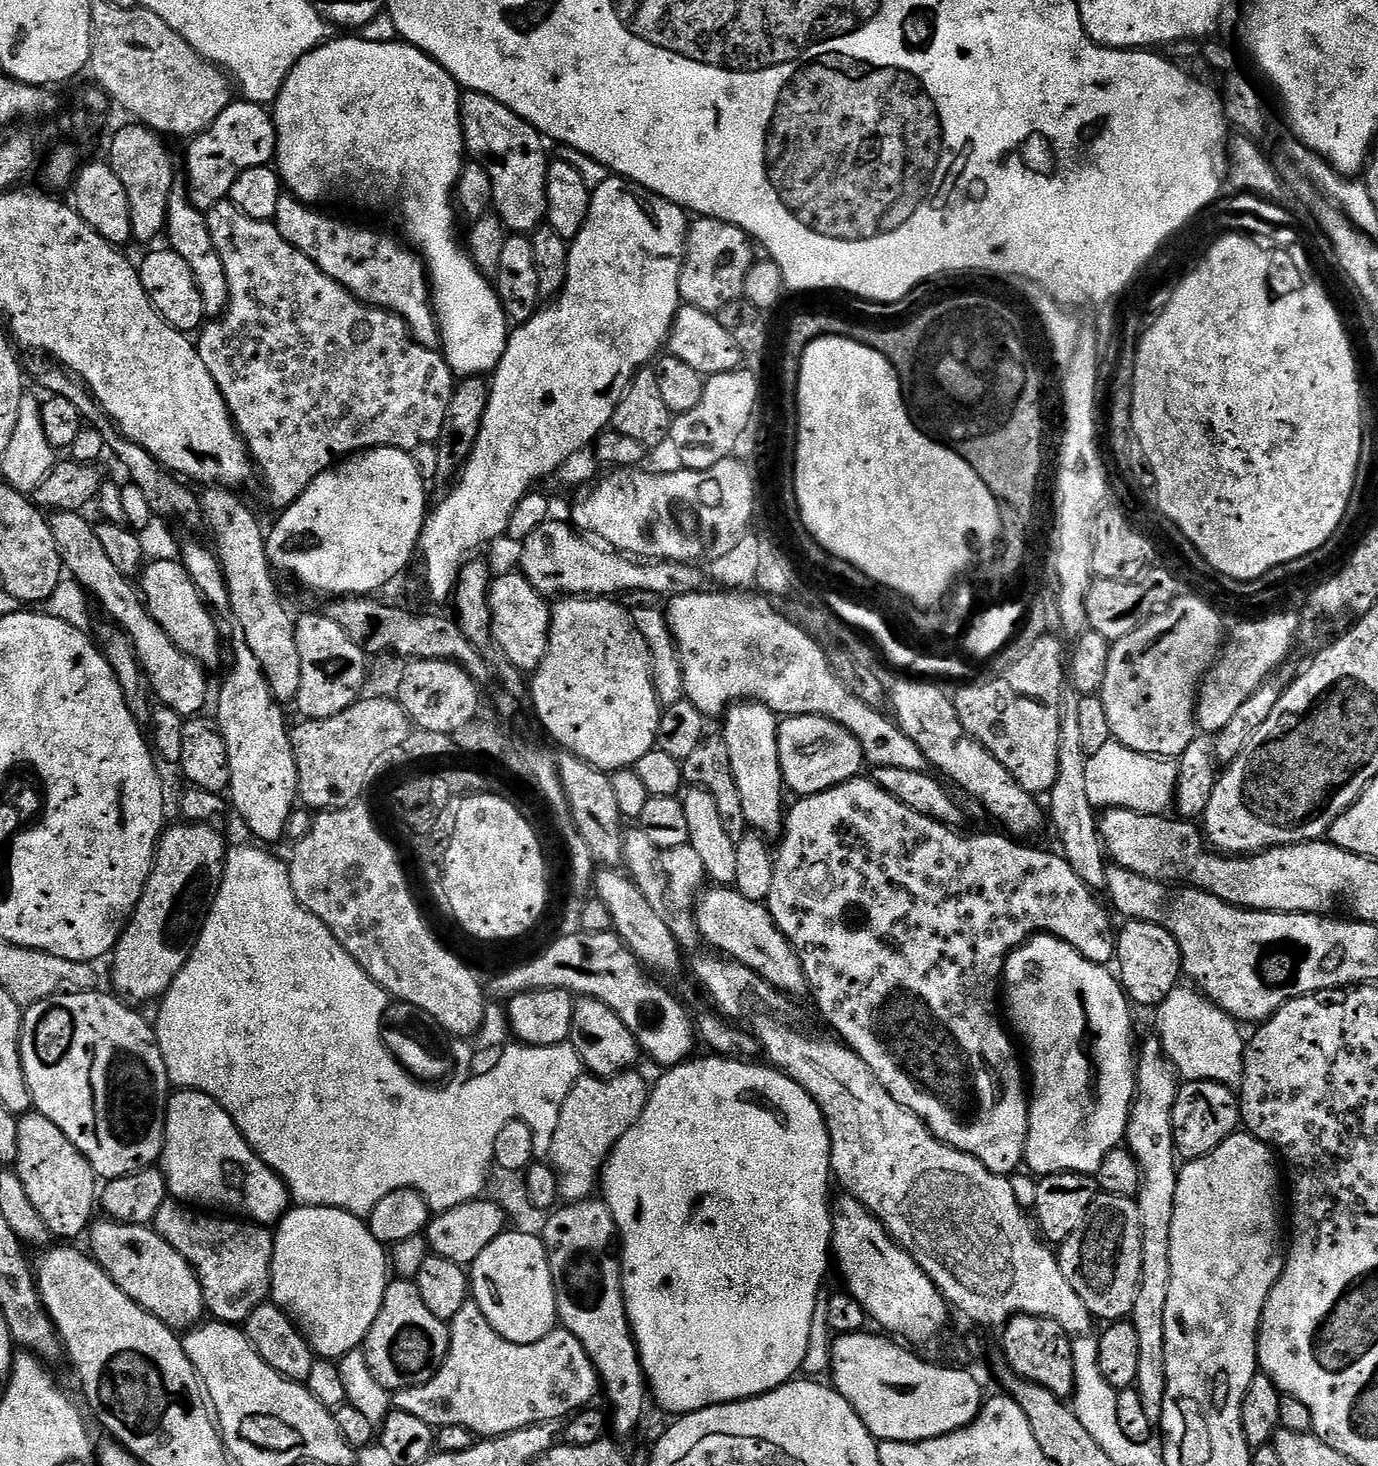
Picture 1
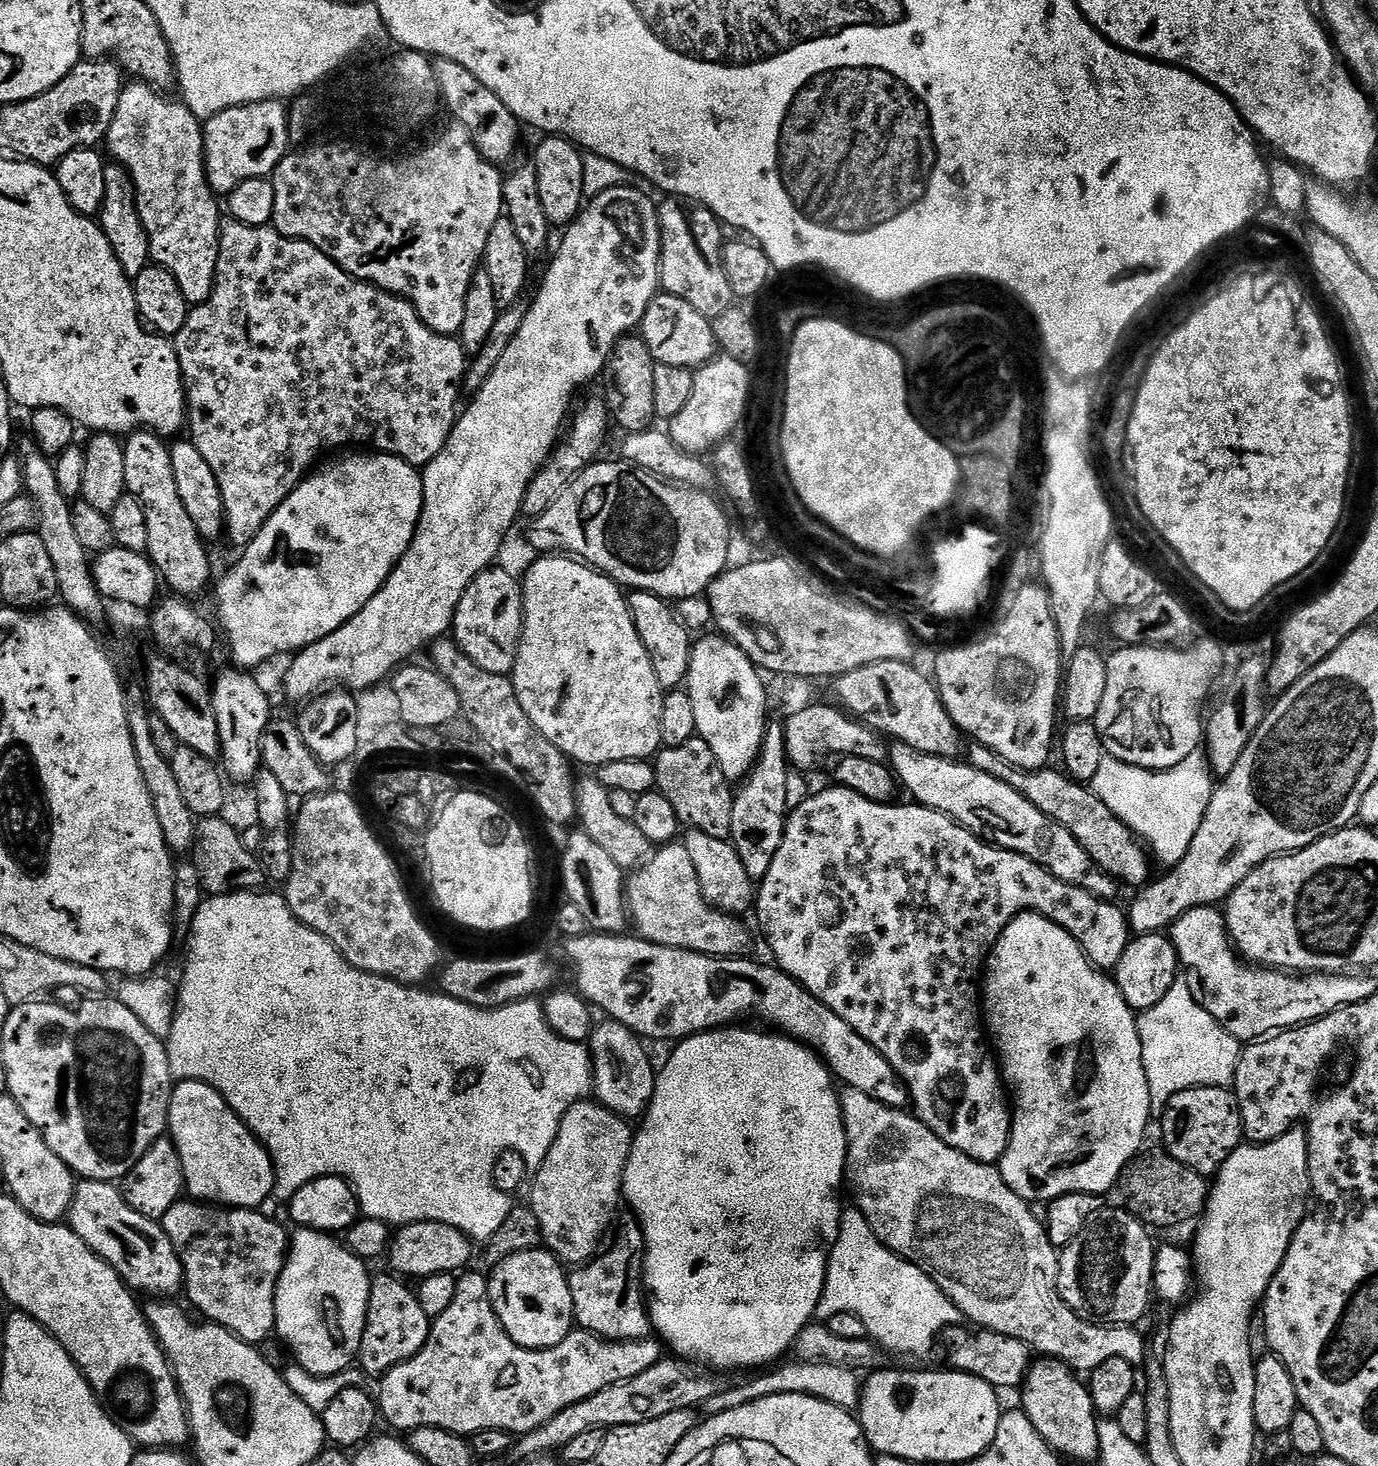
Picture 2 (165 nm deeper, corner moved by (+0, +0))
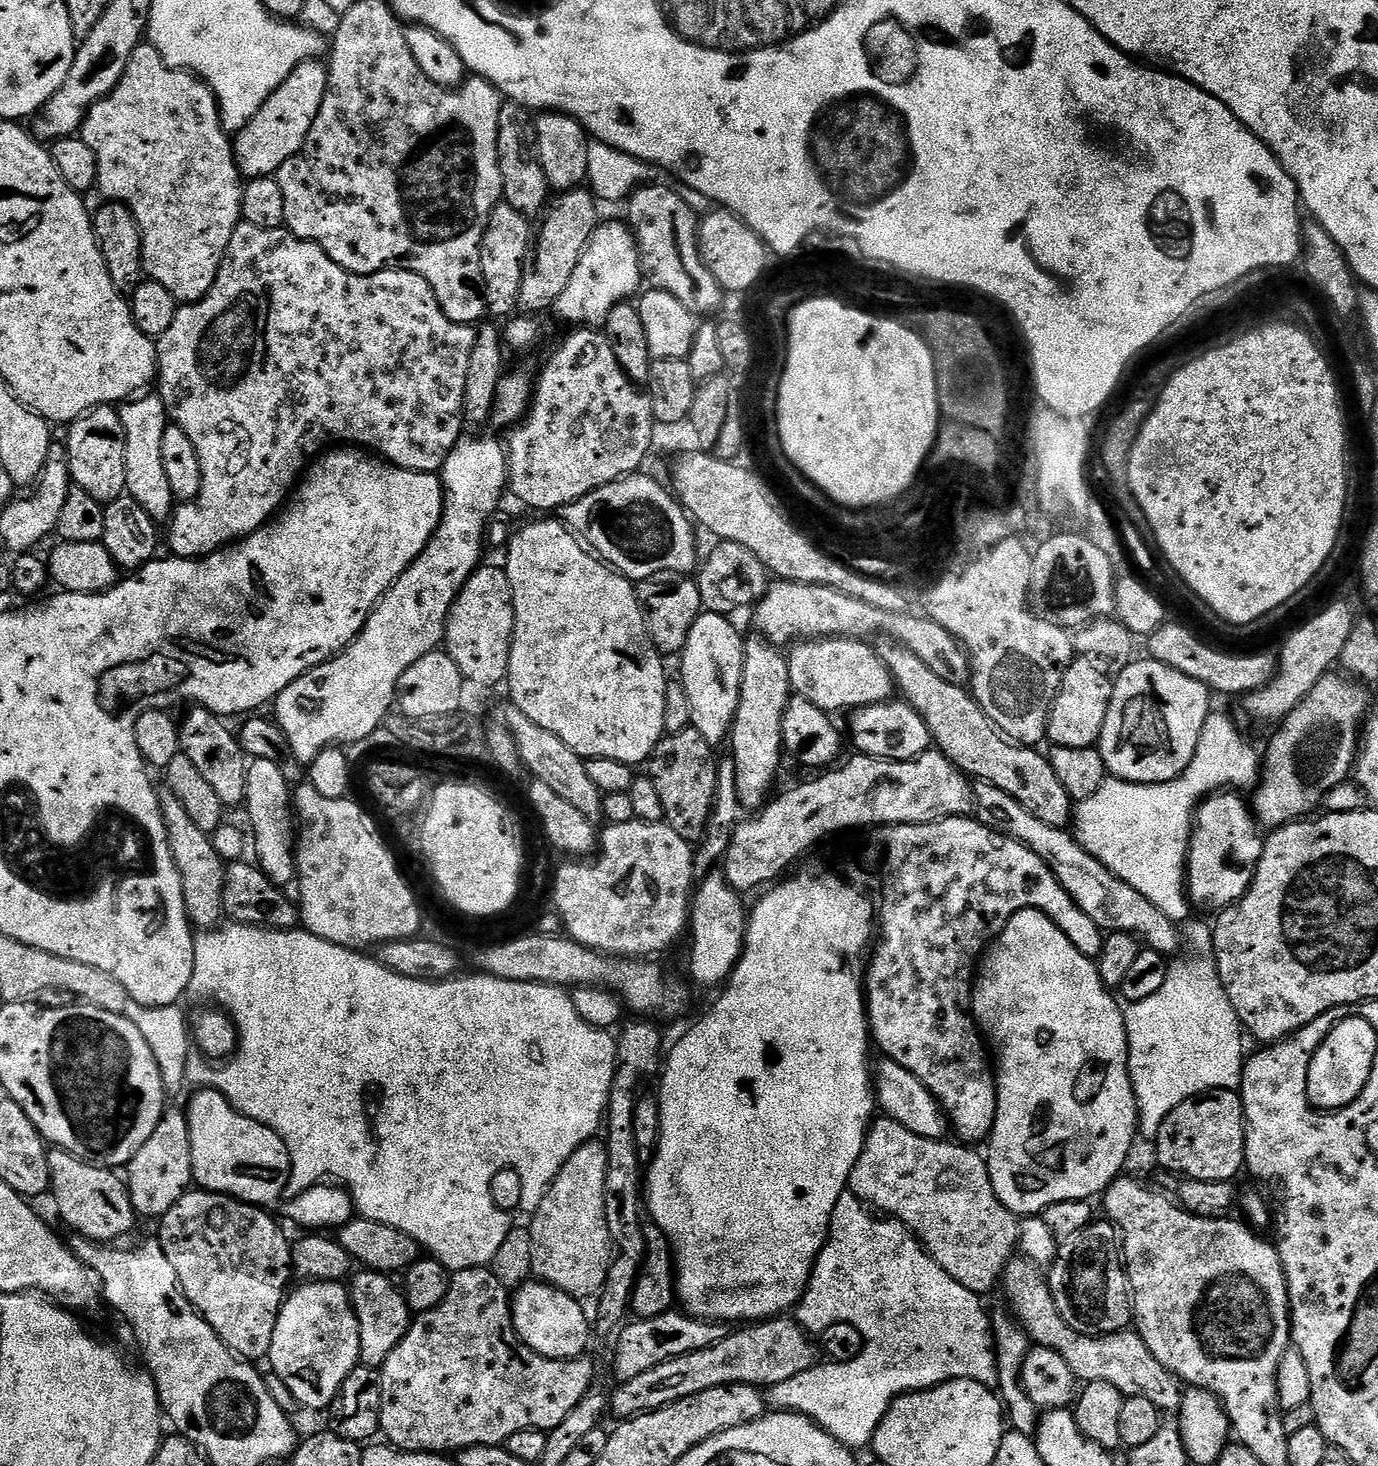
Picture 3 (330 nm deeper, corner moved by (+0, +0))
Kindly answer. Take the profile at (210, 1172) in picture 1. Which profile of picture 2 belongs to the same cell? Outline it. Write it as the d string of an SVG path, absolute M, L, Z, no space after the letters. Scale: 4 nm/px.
M197 1080L179 1081L172 1089L172 1101L168 1111L168 1132L176 1144L178 1158L182 1158L182 1174L187 1195L196 1202L207 1202L225 1208L259 1209L275 1193L276 1171L264 1145L252 1131L234 1114L234 1110L210 1086Z

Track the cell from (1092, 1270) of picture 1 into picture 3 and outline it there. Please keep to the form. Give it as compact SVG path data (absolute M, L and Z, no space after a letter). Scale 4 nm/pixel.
M1111 1222L1103 1223L1088 1224L1086 1230L1078 1230L1074 1238L1063 1241L1046 1276L1058 1314L1074 1330L1097 1338L1125 1331L1134 1320L1133 1291L1122 1259L1118 1229Z

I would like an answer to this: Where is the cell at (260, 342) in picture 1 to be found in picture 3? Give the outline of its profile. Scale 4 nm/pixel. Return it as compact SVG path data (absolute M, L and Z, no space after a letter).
M241 222L230 238L230 246L214 286L196 303L177 307L174 322L170 322L170 330L166 330L166 334L155 341L159 398L168 411L169 421L186 430L186 438L194 442L194 450L198 450L198 458L202 462L200 496L183 501L173 511L167 525L171 555L181 560L195 560L211 552L219 552L229 544L235 544L237 540L257 532L285 507L306 469L329 446L359 446L398 468L411 472L439 473L450 450L454 450L454 446L462 439L460 427L466 424L466 373L476 334L477 329L473 325L459 324L446 318L430 282L418 274L407 272L405 268L389 268L386 272L359 276L338 266L338 262L330 259L317 244L299 240L287 227L259 228Z

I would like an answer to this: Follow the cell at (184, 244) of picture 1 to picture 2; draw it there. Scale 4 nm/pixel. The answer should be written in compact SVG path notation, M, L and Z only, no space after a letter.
M128 82L120 93L118 110L114 110L114 122L106 137L107 144L107 155L115 163L124 165L132 175L136 187L136 209L142 218L142 226L146 226L148 231L151 263L174 274L189 306L206 302L212 297L216 285L222 204L206 176L202 121L179 99L171 100L168 94L153 88L151 84Z

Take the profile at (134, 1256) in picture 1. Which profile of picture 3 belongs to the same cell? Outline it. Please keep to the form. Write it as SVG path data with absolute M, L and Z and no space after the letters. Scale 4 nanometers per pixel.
M49 1151L48 1165L52 1171L50 1196L56 1199L60 1216L73 1229L73 1233L97 1242L120 1242L124 1235L138 1223L132 1208L125 1181L120 1180L111 1168L100 1168L71 1156L69 1152Z

